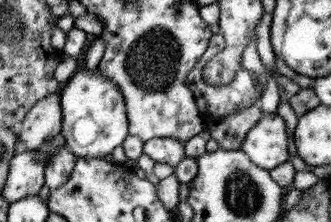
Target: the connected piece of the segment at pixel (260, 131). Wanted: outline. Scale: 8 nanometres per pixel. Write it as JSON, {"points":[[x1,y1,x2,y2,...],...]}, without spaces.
{"points":[[263,112,260,120,244,136,241,151,264,170,272,170,290,160,288,127,280,113]]}

